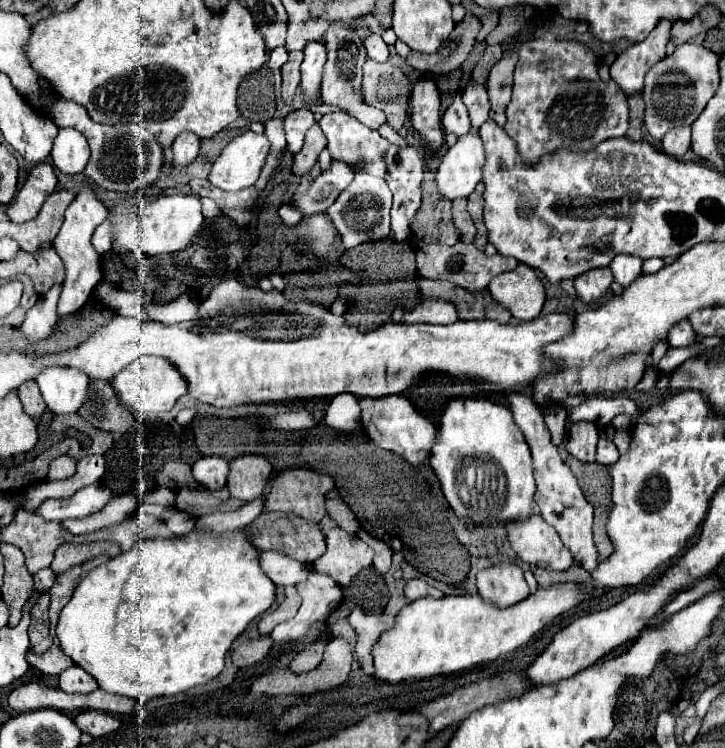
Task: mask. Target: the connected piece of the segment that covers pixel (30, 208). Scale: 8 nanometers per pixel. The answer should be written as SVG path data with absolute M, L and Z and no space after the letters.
M37 164L31 170L27 182L21 186L17 196L9 204L7 208L9 220L17 224L33 220L39 214L47 196L55 192L55 184L57 184L57 178L53 168L49 164Z

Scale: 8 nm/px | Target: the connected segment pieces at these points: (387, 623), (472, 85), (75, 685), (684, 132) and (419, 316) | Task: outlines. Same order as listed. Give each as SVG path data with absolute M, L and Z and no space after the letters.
M357 606L357 608L353 608L353 612L349 614L347 620L357 634L357 644L355 644L357 662L365 674L373 674L371 646L377 642L381 632L385 632L393 626L393 616L387 616L387 614L371 616L361 606Z
M469 80L467 86L463 88L463 102L465 102L467 110L469 110L471 126L477 130L489 118L489 110L491 110L485 84Z
M73 666L65 672L61 672L59 676L59 686L65 692L75 692L75 694L89 694L93 690L97 690L97 682L91 674L87 674L83 668Z
M691 126L673 128L663 138L663 152L673 158L683 158L689 146L691 146Z
M425 298L411 312L395 312L395 322L425 322L425 324L453 324L459 320L457 308L441 298Z

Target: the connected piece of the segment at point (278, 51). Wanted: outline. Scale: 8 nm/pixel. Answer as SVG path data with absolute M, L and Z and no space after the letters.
M275 48L271 54L269 54L269 62L267 62L267 66L271 68L271 70L279 70L285 62L287 62L287 50L285 48Z

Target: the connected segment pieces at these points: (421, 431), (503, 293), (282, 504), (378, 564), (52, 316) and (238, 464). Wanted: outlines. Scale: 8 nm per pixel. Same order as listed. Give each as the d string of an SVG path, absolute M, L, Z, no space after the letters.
M391 396L391 398L381 398L381 400L365 398L365 400L361 400L361 410L363 410L361 424L367 426L367 434L369 434L369 438L377 446L399 454L413 468L421 466L427 460L427 456L431 454L431 448L433 448L437 430L435 430L435 426L427 418L423 418L411 406L409 400L405 400L403 396Z
M525 264L493 278L489 290L493 300L509 308L517 320L537 318L545 302L545 288L537 272Z
M287 470L273 480L273 488L265 500L265 512L281 512L281 514L297 514L307 522L321 522L325 516L325 494L333 488L333 478L313 472L313 470Z
M359 530L357 532L357 536L361 538L361 540L365 540L373 550L375 550L375 558L373 558L373 566L375 566L375 570L379 572L379 574L385 574L387 570L389 570L389 566L391 566L391 548L387 546L387 544L383 544L381 540L377 540L377 538L373 538L371 534L367 534L365 530Z
M53 286L53 290L49 290L49 294L43 294L37 304L25 314L23 324L19 326L19 330L23 332L23 338L27 338L29 342L41 342L45 338L49 338L57 326L57 298L59 298L61 286Z
M239 456L231 460L227 488L233 498L251 502L263 494L271 476L271 464L261 456Z

